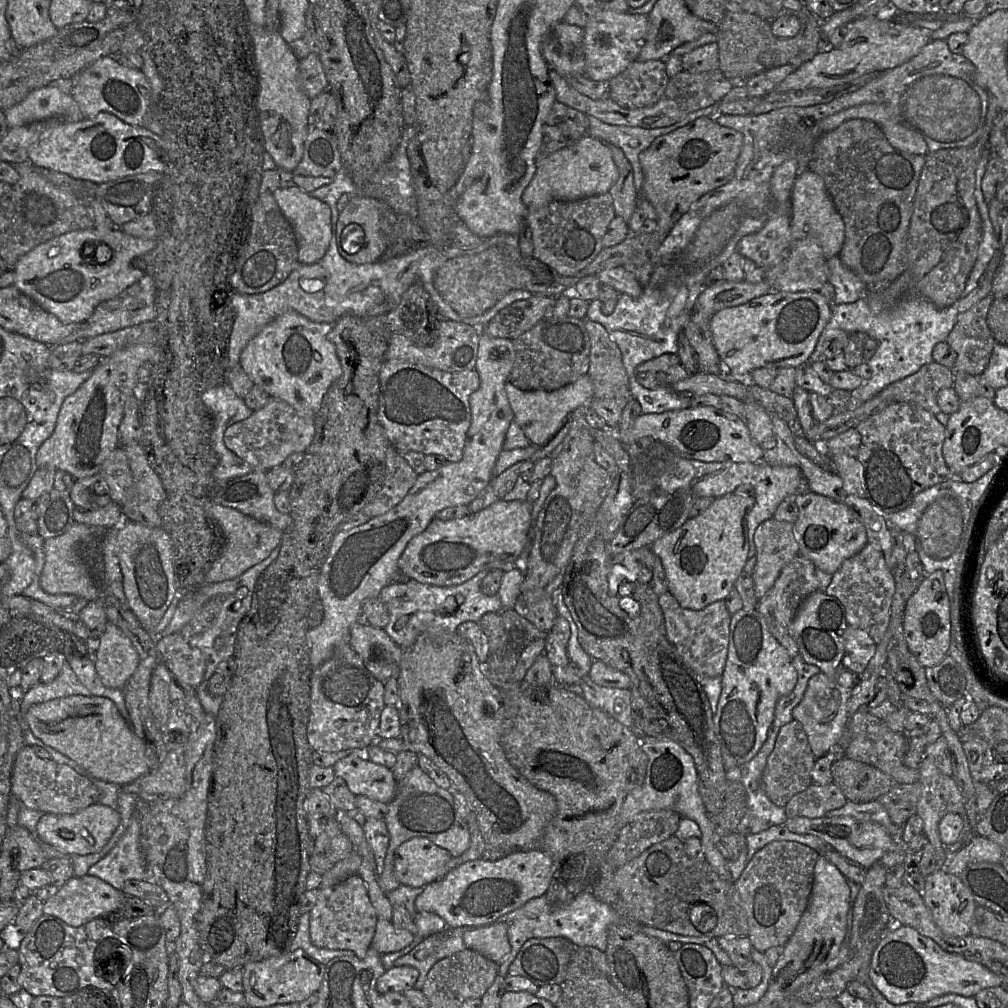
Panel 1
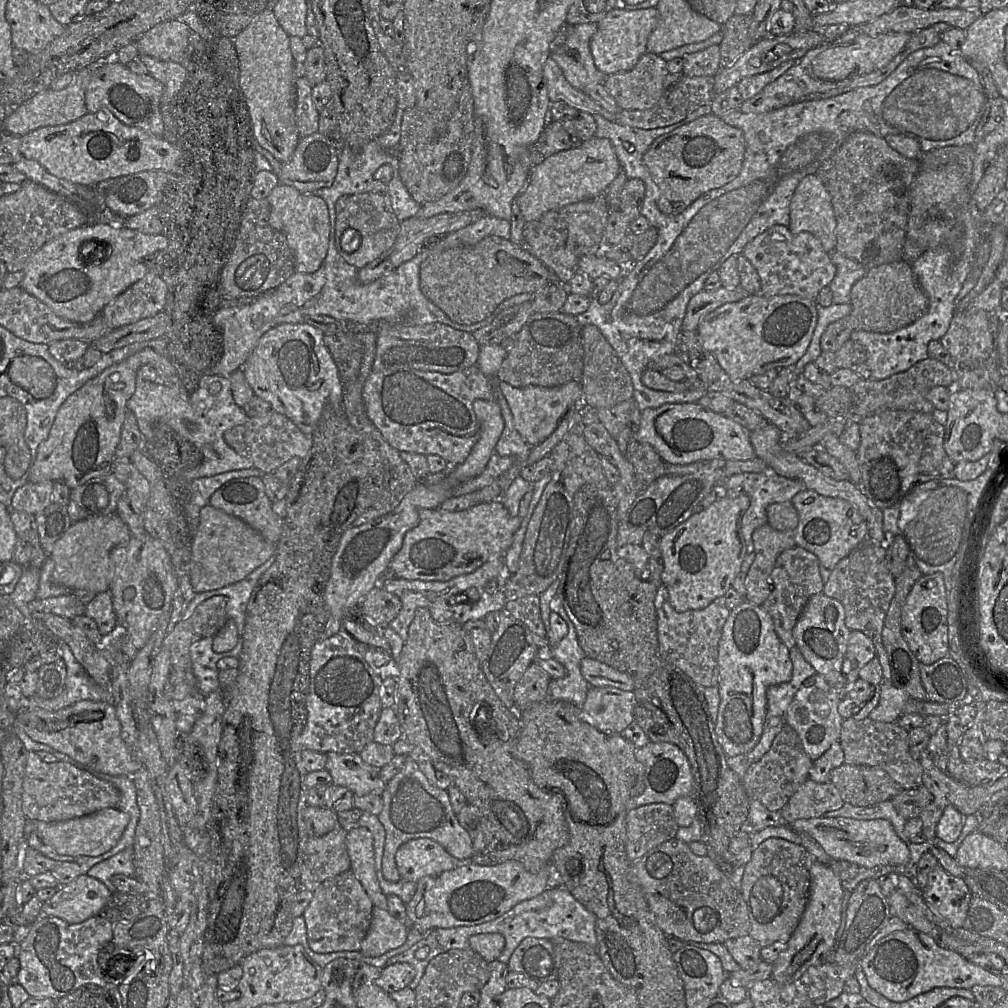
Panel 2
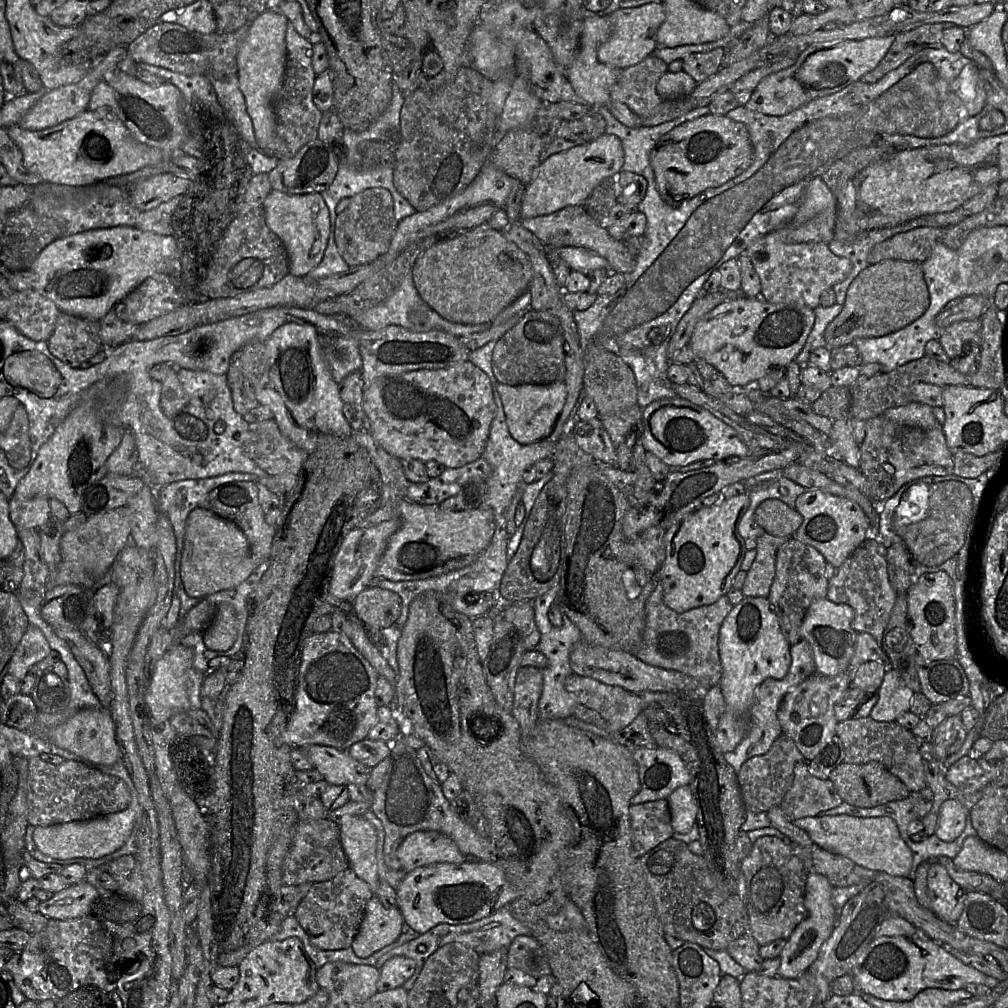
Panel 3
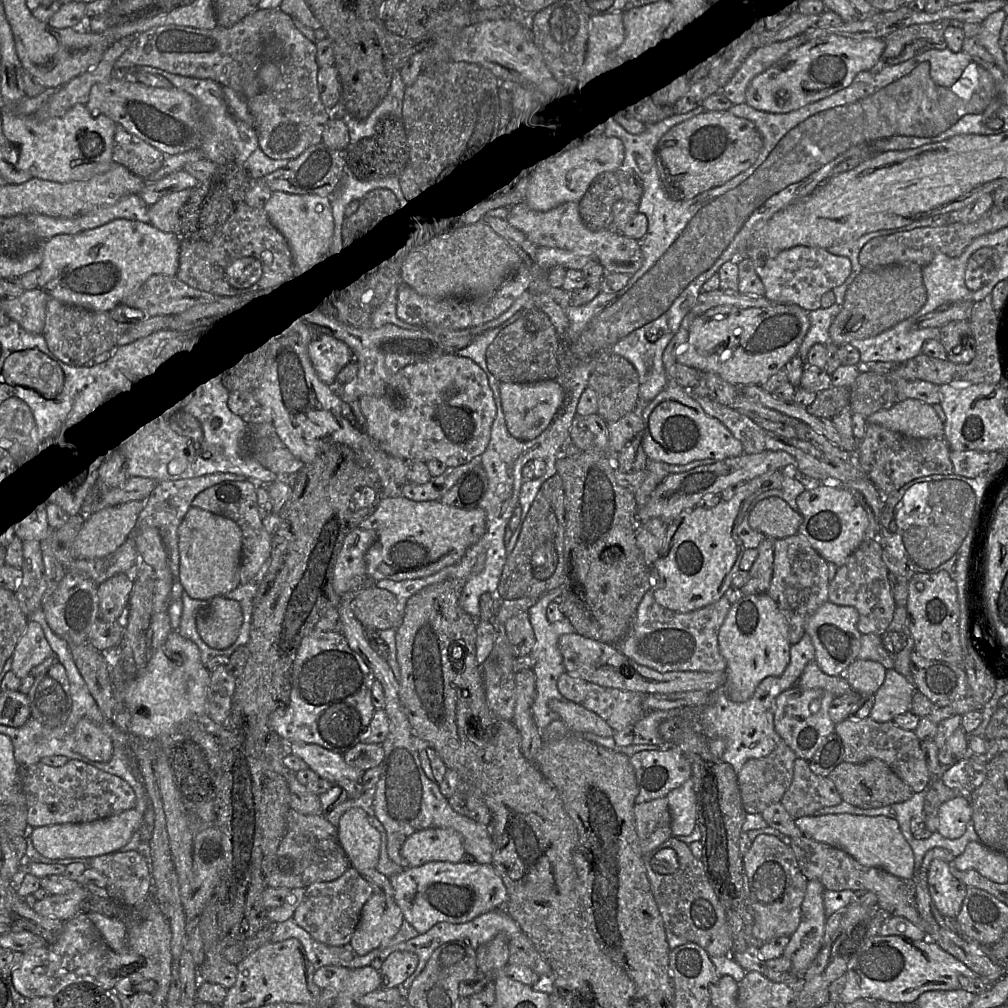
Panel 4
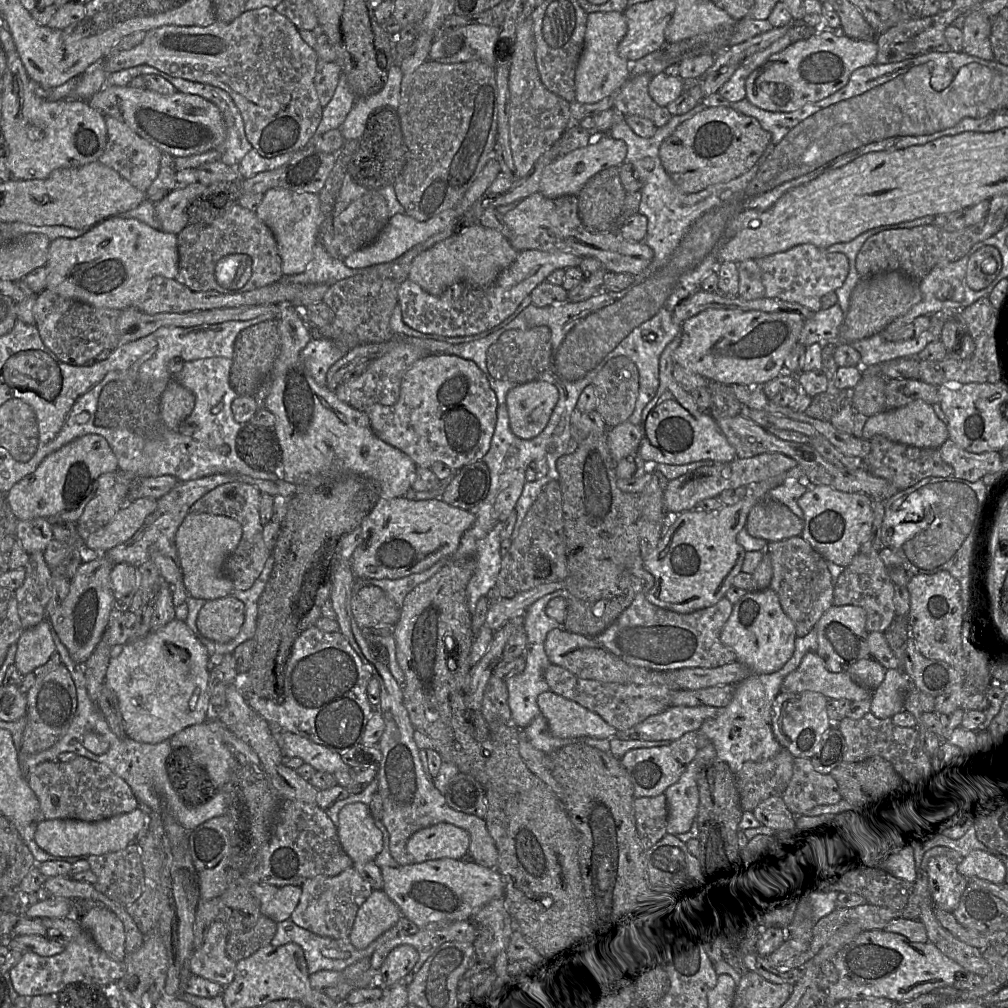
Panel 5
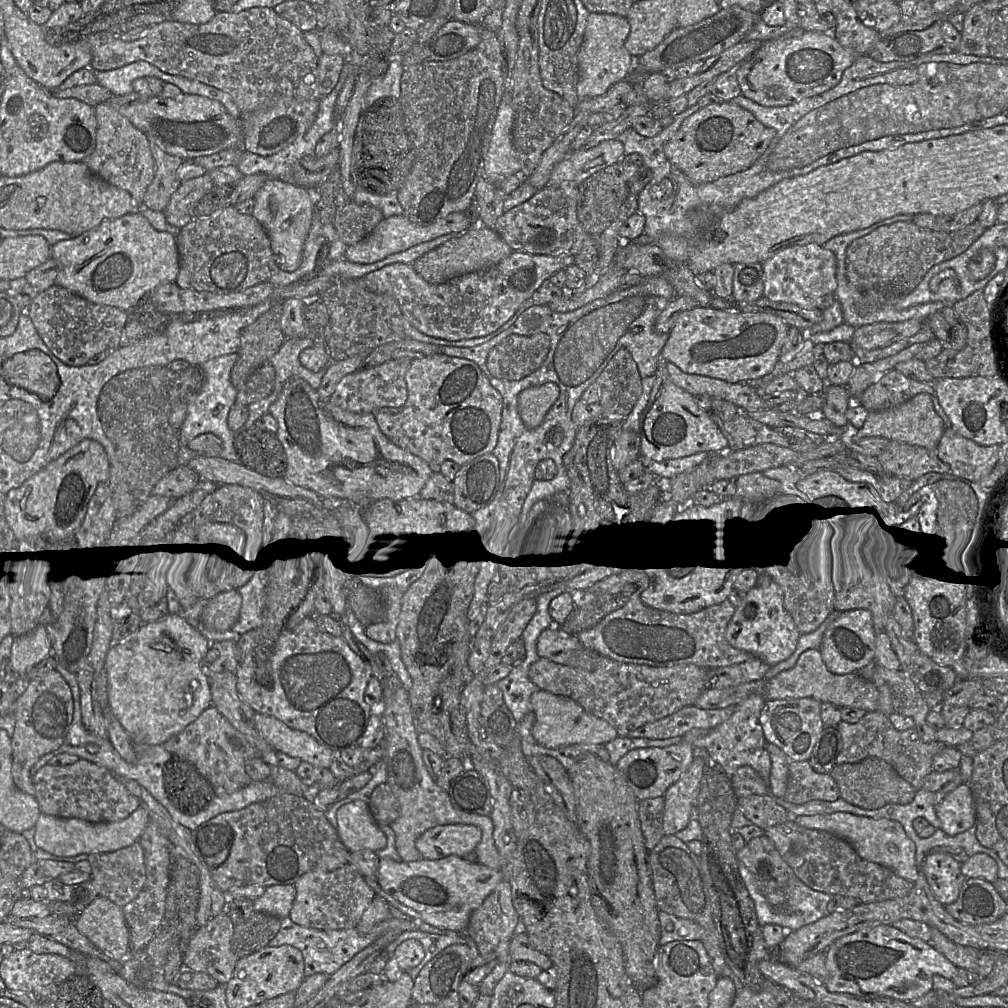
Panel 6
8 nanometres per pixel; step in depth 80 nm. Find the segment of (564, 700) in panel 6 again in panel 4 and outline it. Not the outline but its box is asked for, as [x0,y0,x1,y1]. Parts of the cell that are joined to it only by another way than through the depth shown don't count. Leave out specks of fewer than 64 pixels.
[549,698,615,737]

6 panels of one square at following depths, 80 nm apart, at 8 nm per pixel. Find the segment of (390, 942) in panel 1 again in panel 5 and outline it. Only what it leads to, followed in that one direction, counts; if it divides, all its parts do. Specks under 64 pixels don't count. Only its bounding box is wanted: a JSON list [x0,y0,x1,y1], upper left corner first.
[349,890,401,950]

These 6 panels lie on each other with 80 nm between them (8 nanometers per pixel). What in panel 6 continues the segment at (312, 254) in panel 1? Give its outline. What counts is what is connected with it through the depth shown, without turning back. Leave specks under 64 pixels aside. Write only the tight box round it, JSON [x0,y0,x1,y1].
[252,179,315,272]

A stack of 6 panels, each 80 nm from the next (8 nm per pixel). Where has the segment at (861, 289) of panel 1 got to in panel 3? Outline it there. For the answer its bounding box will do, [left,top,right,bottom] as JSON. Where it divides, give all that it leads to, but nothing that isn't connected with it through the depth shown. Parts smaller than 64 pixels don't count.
[828,226,901,304]

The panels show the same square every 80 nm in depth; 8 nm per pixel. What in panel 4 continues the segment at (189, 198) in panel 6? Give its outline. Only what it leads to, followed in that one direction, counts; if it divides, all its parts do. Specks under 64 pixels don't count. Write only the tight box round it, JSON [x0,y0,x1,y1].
[148,189,191,234]

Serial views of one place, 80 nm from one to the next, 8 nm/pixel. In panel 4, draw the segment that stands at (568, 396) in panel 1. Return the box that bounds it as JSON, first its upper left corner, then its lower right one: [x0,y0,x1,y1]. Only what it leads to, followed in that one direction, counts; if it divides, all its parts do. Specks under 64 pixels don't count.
[500,380,565,441]

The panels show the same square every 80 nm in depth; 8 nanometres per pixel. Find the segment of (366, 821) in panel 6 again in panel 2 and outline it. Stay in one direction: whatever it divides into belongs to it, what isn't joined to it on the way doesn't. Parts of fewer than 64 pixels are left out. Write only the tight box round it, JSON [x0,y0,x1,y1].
[346,826,387,909]

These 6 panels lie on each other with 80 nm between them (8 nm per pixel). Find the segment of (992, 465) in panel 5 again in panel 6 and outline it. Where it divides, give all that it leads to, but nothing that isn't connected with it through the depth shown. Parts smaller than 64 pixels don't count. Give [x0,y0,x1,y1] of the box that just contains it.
[937,427,1000,482]

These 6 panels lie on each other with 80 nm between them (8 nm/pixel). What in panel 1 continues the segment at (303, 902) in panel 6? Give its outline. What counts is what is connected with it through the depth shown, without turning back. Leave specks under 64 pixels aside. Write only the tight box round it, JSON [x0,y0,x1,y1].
[309,874,377,959]

